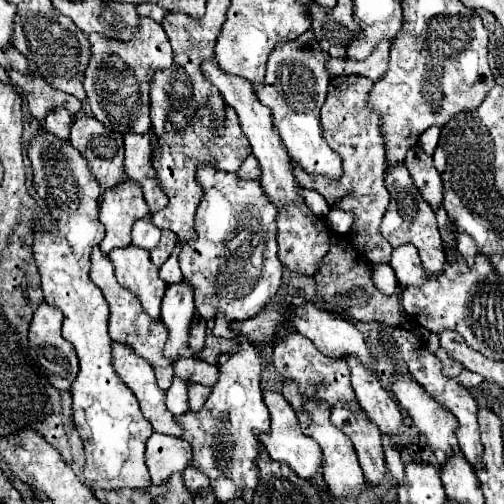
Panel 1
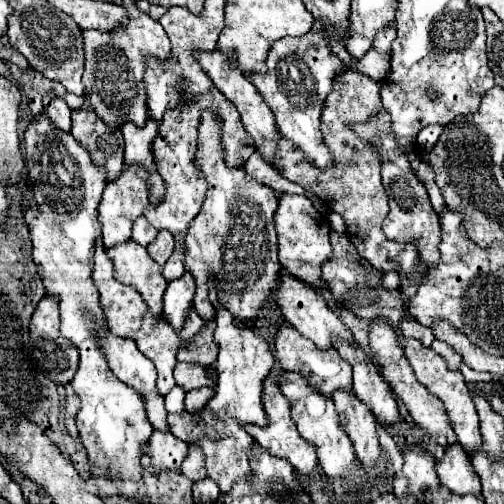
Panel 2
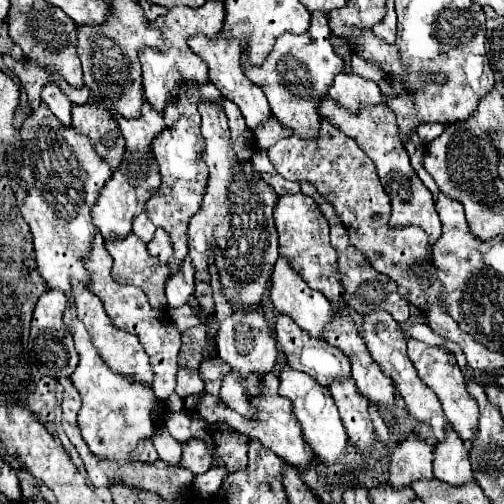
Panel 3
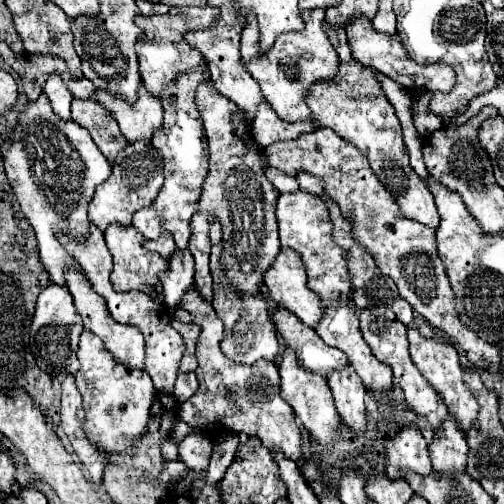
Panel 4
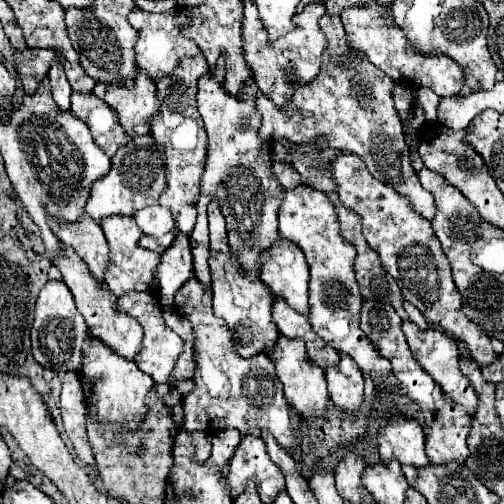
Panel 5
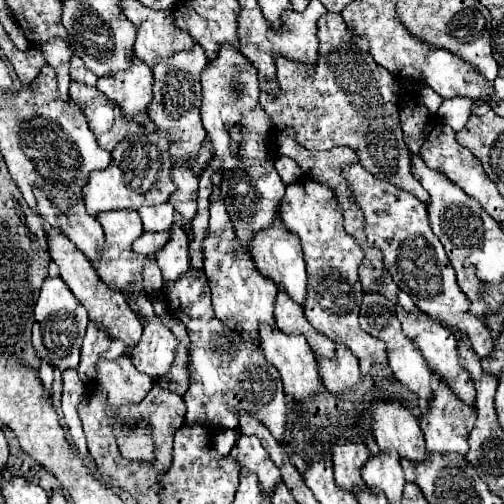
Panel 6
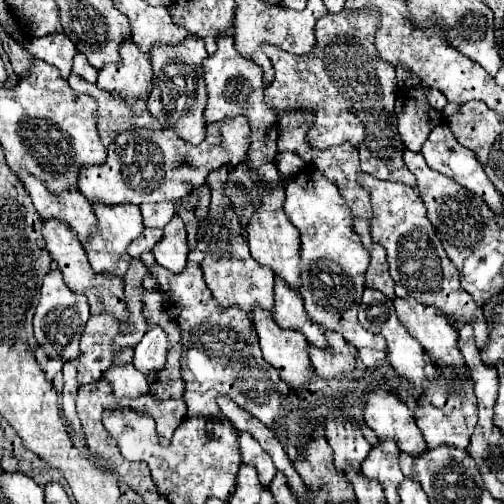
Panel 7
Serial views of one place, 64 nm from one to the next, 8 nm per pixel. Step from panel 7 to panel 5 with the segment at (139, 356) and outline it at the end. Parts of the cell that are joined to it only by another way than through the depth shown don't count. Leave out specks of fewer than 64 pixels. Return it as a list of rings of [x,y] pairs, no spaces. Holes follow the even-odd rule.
[[[128,292],[120,298],[116,298],[114,310],[132,316],[144,328],[144,352],[140,352],[140,360],[136,360],[138,368],[142,372],[150,374],[156,384],[170,384],[172,382],[172,368],[184,348],[184,340],[172,328],[166,326],[158,300],[148,292]]]

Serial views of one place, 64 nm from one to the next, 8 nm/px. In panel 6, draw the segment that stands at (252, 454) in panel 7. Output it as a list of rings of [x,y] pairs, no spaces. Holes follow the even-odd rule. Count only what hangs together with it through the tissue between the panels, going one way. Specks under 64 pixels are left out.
[[[242,434],[236,442],[236,448],[238,448],[236,462],[238,462],[240,470],[254,472],[260,480],[260,490],[270,498],[274,494],[276,484],[282,480],[282,474],[276,468],[276,464],[270,460],[262,442],[256,436]]]

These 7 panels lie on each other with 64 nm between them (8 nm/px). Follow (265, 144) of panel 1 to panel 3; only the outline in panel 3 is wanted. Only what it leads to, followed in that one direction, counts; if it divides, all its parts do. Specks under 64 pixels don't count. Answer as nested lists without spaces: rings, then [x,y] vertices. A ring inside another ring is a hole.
[[[220,34],[214,36],[212,40],[204,40],[204,36],[192,38],[192,40],[188,40],[188,44],[190,44],[192,52],[198,54],[208,64],[210,82],[222,92],[224,98],[232,100],[240,108],[240,112],[242,112],[242,116],[246,120],[246,126],[252,132],[256,132],[262,124],[266,124],[270,120],[272,112],[268,108],[268,100],[266,100],[264,92],[260,92],[260,88],[256,88],[256,84],[252,84],[242,72],[242,66],[240,66],[240,54],[242,54],[240,52],[240,44],[224,44],[224,40],[220,40]]]

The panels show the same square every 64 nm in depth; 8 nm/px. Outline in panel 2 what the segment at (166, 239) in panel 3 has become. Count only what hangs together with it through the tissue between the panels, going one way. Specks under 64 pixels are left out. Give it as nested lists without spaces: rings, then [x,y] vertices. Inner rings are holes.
[[[160,230],[158,238],[154,240],[154,244],[148,246],[148,254],[158,262],[164,264],[168,260],[168,256],[174,250],[174,236],[168,230]]]

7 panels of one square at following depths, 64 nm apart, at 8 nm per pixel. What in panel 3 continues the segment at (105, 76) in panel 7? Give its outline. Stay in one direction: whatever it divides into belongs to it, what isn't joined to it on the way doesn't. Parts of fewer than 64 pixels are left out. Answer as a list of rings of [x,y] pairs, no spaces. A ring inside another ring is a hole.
[[[144,102],[140,120],[120,120],[120,118],[116,120],[118,120],[120,132],[124,134],[128,152],[140,152],[140,154],[150,152],[152,140],[164,128],[162,116],[158,112],[152,112],[152,108],[148,108],[148,102]]]

